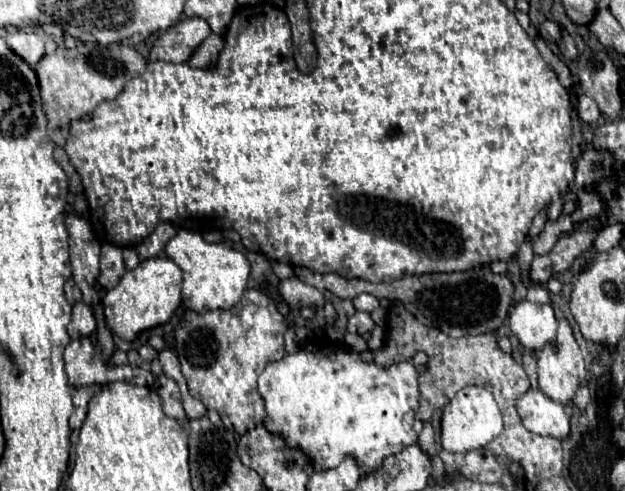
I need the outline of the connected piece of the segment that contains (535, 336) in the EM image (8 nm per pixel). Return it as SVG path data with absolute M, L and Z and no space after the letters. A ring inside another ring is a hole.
M528 299L516 303L510 310L510 329L526 349L540 351L546 343L556 339L558 321L552 305L530 303Z

